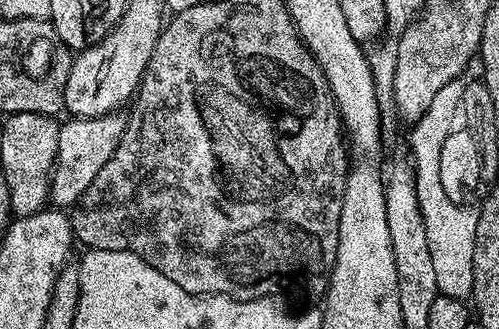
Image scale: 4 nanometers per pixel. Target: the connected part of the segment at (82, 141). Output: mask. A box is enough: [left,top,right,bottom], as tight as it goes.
[49,112,126,208]

